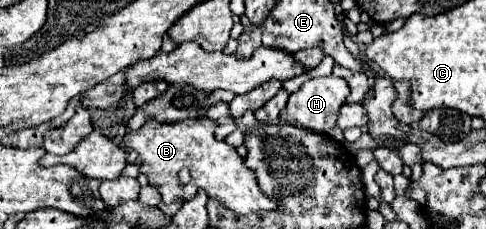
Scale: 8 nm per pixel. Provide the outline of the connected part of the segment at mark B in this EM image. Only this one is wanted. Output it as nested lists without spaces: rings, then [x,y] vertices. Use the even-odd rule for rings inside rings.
[[[186,119],[172,125],[160,125],[158,121],[148,121],[148,125],[140,127],[136,133],[128,133],[124,143],[138,151],[136,165],[140,165],[140,173],[144,173],[154,185],[164,203],[172,201],[190,201],[198,189],[204,189],[210,199],[218,199],[224,207],[236,213],[254,213],[254,211],[272,211],[278,209],[278,203],[268,199],[256,181],[256,175],[244,165],[244,159],[230,147],[226,141],[218,141],[214,137],[216,123],[210,119]],[[186,167],[190,169],[190,183],[178,183],[178,171]]]

